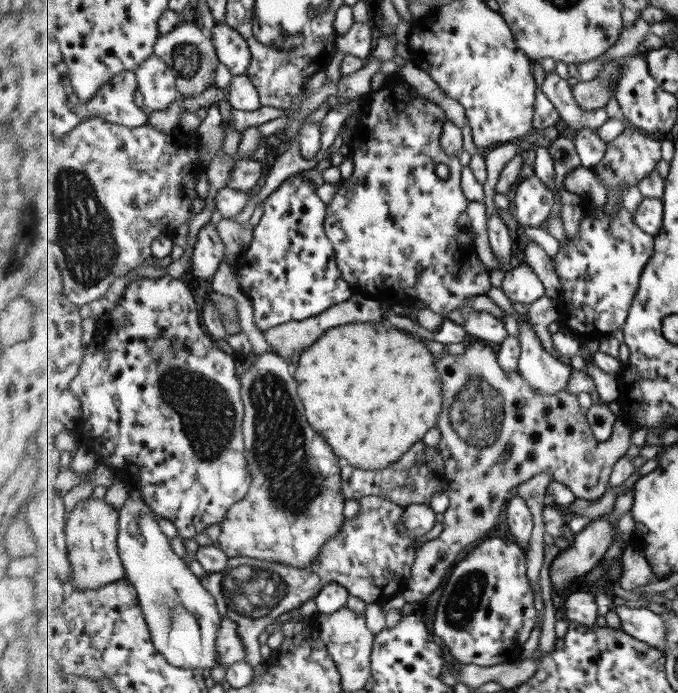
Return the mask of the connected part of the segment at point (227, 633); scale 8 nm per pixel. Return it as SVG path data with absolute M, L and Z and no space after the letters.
M229 618L221 621L220 630L216 640L216 652L218 660L226 667L235 664L239 660L244 660L246 650L241 637L238 635L236 622Z

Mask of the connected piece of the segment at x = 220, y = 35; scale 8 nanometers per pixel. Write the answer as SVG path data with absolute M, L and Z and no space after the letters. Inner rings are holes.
M216 23L211 37L220 62L232 75L245 75L252 63L252 49L246 37L226 23Z

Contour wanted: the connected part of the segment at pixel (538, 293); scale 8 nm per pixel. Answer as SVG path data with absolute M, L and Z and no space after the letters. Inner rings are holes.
M515 264L505 273L502 290L511 302L528 305L546 295L545 285L539 275L527 264Z

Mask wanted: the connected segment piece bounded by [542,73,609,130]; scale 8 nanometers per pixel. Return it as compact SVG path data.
M546 73L542 92L553 102L560 112L561 127L581 130L583 127L598 129L608 120L607 108L585 111L573 95L573 88L560 74Z

